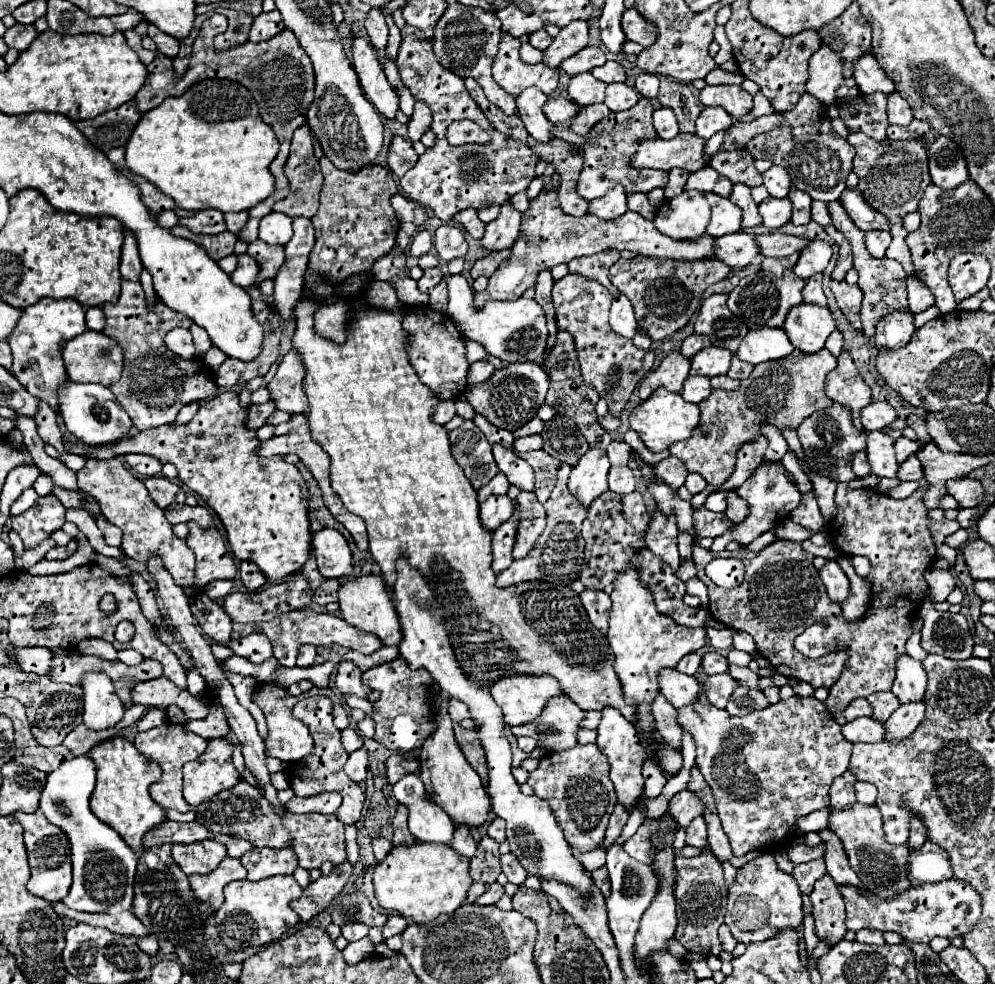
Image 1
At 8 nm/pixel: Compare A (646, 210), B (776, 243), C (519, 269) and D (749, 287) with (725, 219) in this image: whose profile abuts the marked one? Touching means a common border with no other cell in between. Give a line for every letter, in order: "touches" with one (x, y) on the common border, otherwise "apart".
A: apart
B: apart
C: touches (711, 235)
D: apart

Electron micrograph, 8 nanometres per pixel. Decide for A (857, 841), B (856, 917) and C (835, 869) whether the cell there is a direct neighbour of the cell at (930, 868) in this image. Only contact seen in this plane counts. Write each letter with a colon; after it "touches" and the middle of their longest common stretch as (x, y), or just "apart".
A: touches (907, 869)
B: touches (931, 882)
C: apart

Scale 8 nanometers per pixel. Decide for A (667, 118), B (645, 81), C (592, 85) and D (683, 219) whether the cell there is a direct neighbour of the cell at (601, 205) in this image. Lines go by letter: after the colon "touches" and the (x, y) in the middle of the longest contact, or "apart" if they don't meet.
A: apart
B: apart
C: apart
D: apart

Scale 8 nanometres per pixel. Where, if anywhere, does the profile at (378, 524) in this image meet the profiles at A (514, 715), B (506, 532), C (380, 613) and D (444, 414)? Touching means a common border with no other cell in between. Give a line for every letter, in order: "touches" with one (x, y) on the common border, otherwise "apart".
A: touches (532, 674)
B: touches (492, 553)
C: touches (385, 583)
D: touches (432, 415)

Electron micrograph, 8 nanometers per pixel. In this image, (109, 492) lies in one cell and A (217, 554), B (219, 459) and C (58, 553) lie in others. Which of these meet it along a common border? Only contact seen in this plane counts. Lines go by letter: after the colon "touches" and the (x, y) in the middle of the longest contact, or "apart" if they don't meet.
A: touches (194, 563)
B: touches (101, 458)
C: apart

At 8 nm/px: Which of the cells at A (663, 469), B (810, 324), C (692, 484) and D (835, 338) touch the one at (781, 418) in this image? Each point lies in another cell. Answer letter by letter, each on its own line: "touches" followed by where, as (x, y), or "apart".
A: touches (681, 461)
B: touches (809, 352)
C: touches (701, 477)
D: touches (830, 351)

